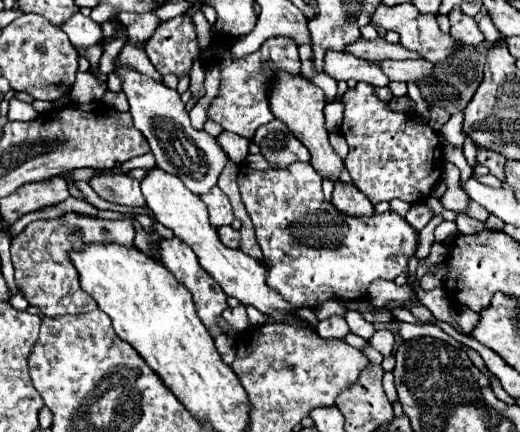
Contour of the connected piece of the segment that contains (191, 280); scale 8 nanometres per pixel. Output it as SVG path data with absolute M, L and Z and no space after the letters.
M177 236L175 238L163 238L161 242L159 242L159 254L161 254L161 262L167 266L167 270L181 282L181 284L185 284L187 286L187 290L193 294L193 302L195 302L195 306L197 306L197 314L199 314L199 318L203 320L203 324L207 326L207 328L213 328L215 326L215 322L217 322L217 318L221 316L221 312L227 308L227 294L223 294L223 290L221 290L221 286L201 268L201 264L197 262L197 256L195 256L195 252L183 242L183 240L179 240Z

